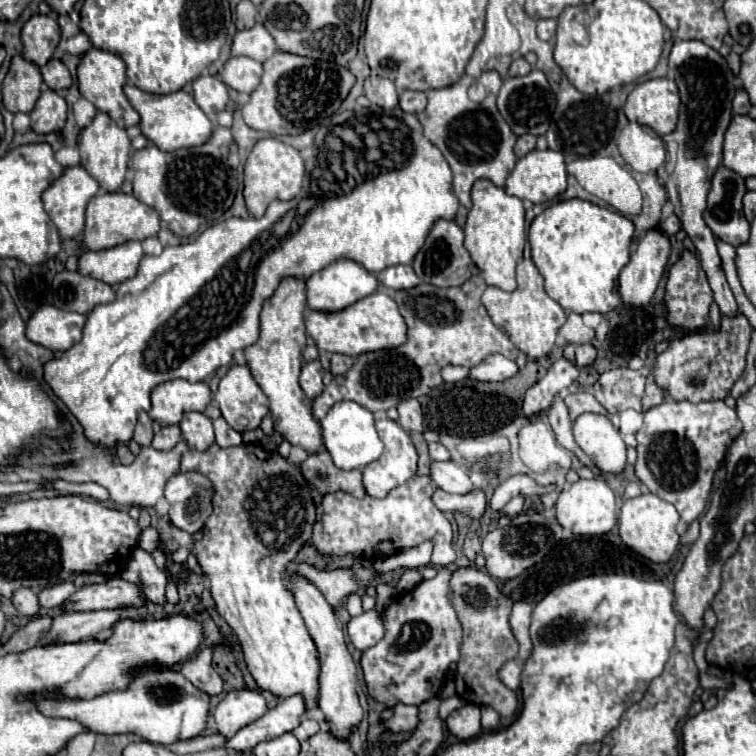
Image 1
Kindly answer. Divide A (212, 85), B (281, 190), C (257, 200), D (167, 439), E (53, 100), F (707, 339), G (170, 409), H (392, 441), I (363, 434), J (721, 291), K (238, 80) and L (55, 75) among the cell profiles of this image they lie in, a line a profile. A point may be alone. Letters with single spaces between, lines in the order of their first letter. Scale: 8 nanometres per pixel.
A
B C
D
E
F
G
H
I
J
K
L

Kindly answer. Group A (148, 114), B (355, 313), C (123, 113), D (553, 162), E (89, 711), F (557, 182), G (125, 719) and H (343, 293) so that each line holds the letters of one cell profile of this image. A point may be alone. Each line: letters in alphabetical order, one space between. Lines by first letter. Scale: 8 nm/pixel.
A
B
C
D F
E G
H

